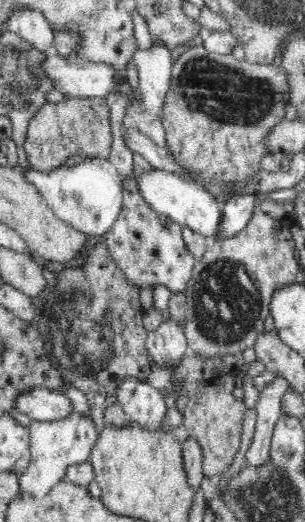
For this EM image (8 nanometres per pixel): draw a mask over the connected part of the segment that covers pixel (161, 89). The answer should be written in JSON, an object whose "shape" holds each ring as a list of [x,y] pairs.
{"shape":[[[159,40],[149,50],[135,50],[132,58],[139,73],[141,104],[150,120],[162,118],[171,82],[171,50]]]}

